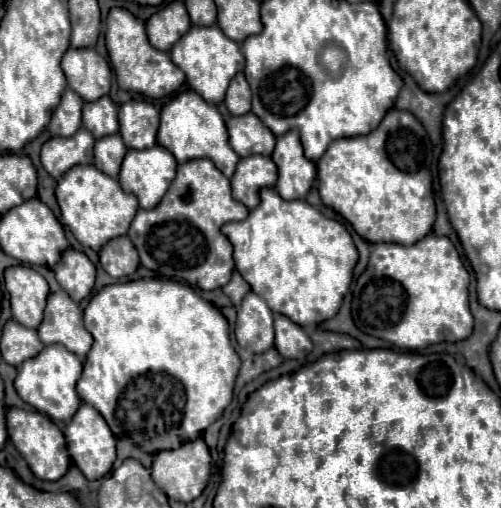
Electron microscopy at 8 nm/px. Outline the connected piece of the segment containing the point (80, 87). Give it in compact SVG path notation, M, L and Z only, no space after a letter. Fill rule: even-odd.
M70 47L62 57L62 71L68 87L74 89L84 101L96 101L110 91L112 71L106 59L96 49Z

